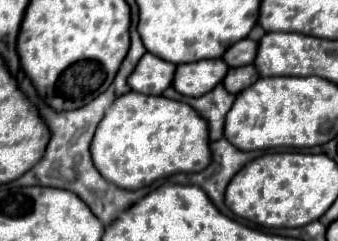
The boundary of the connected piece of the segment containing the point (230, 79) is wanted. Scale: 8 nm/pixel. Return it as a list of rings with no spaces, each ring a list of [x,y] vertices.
[[[249,64],[249,66],[231,68],[231,70],[227,72],[223,84],[225,84],[225,88],[227,88],[229,92],[237,94],[237,92],[249,88],[249,86],[251,86],[253,82],[257,82],[257,80],[259,80],[259,72],[257,72],[257,68],[255,68],[253,64]]]

